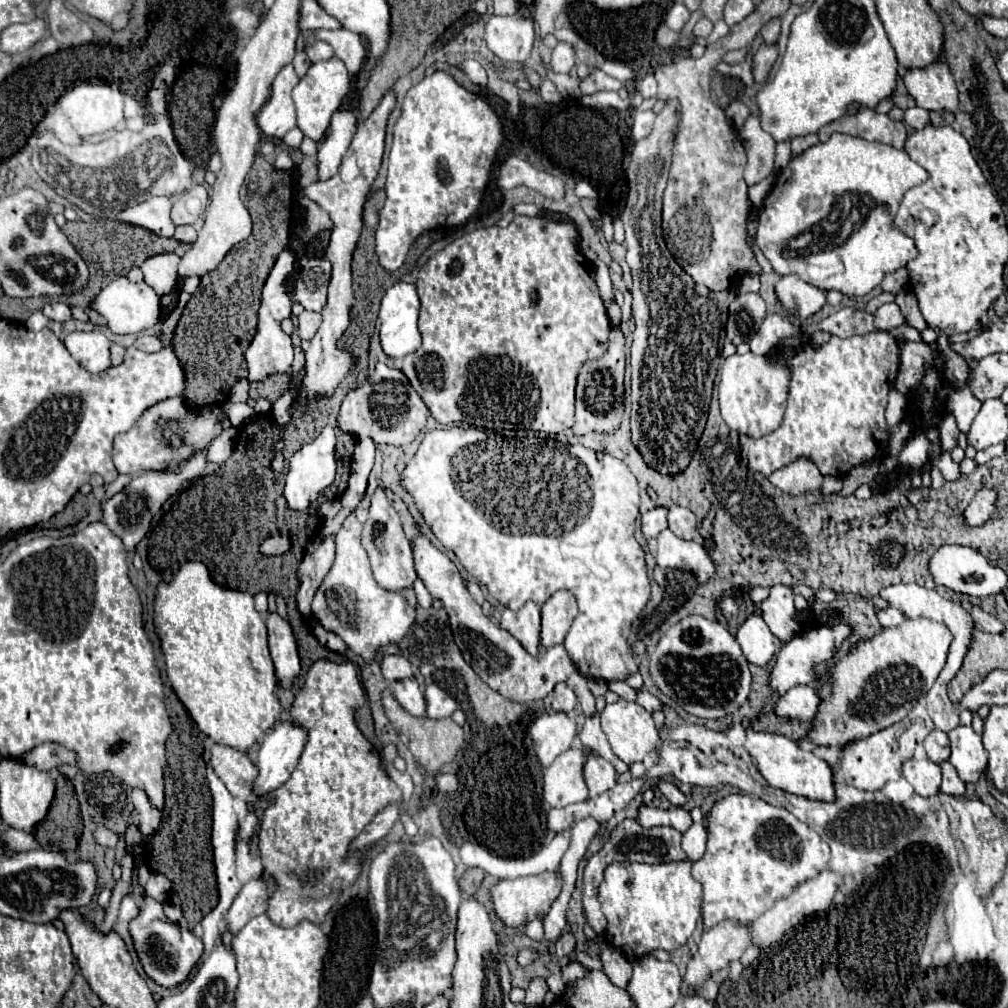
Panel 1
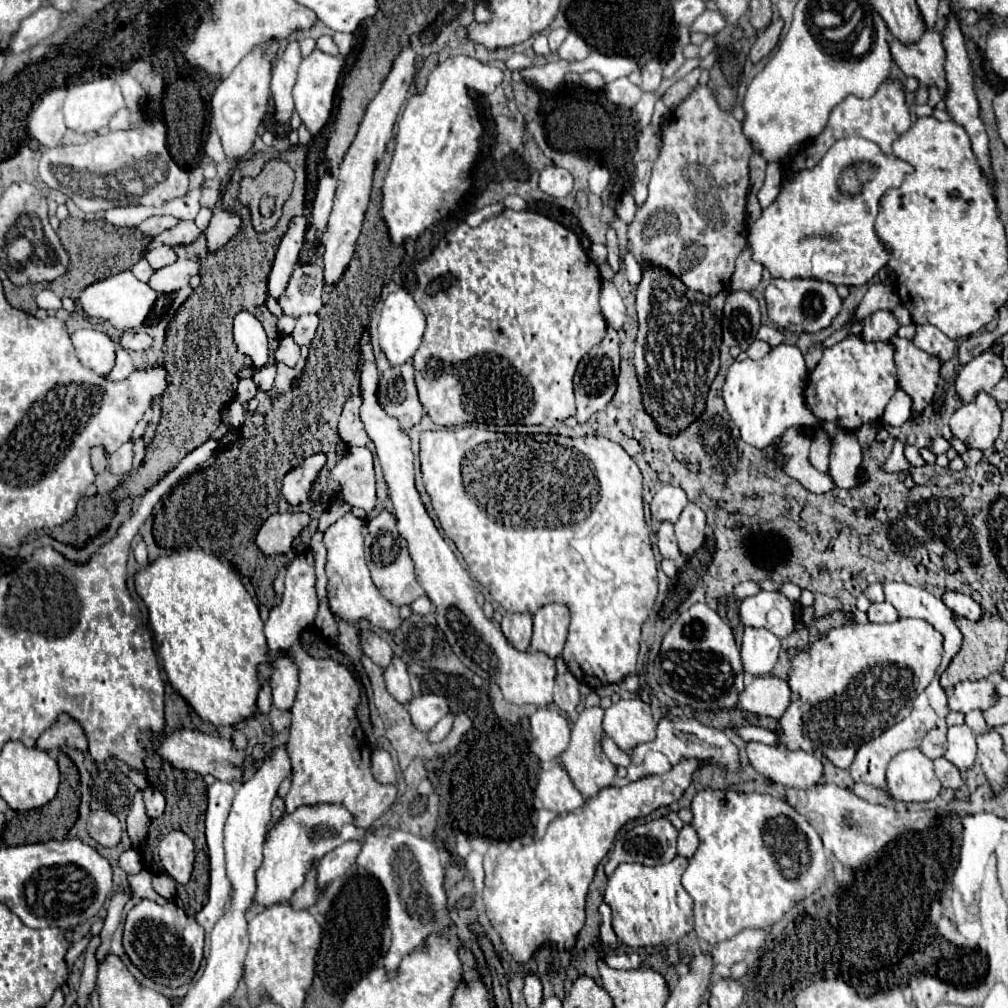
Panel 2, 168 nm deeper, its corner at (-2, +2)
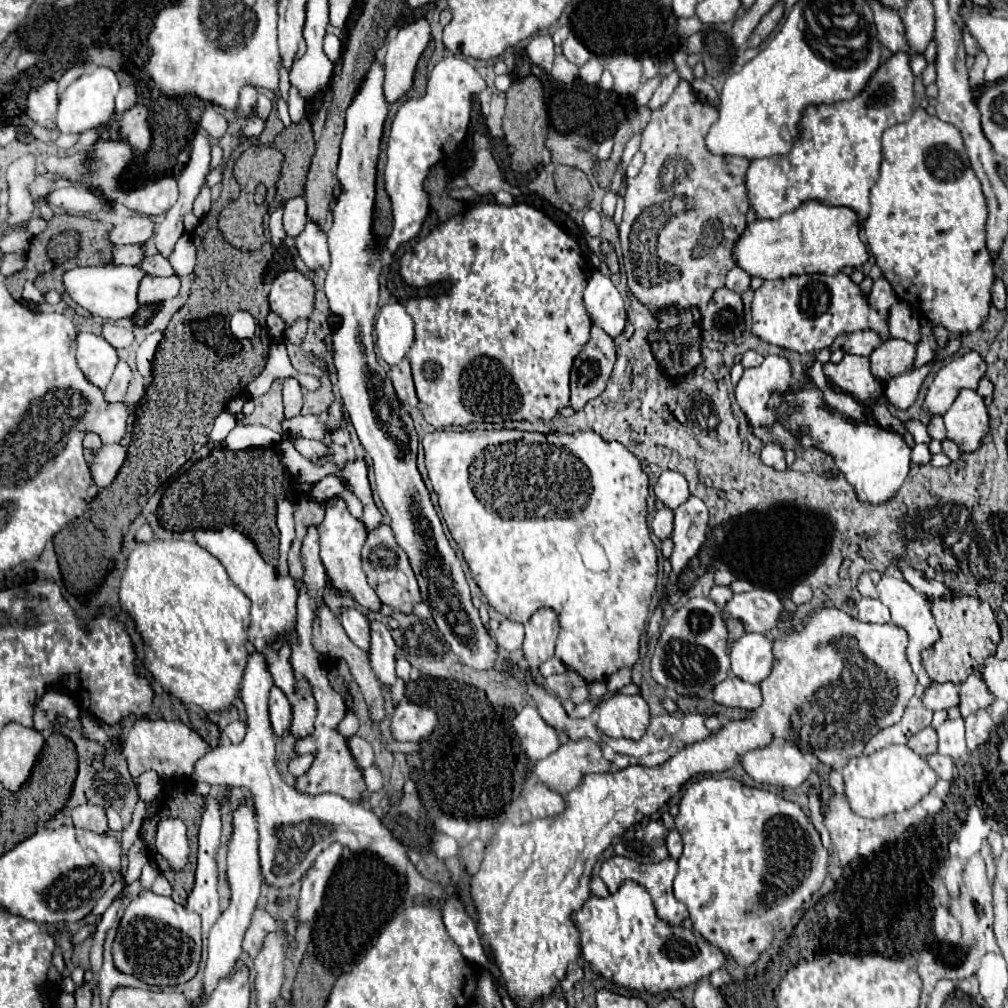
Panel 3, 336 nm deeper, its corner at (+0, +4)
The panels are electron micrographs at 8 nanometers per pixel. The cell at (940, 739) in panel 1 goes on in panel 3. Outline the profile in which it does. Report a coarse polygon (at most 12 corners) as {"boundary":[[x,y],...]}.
{"boundary":[[932,726],[908,740],[908,746],[930,756],[938,750],[938,734]]}

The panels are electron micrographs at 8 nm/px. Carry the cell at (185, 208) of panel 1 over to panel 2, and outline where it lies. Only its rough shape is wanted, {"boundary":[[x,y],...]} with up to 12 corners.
{"boundary":[[150,216],[138,228],[154,238],[174,228],[180,220],[172,216]]}

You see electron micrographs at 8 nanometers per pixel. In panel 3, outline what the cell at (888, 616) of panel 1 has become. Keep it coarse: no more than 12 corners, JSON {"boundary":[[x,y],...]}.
{"boundary":[[862,598],[858,620],[890,622],[890,610],[876,598]]}

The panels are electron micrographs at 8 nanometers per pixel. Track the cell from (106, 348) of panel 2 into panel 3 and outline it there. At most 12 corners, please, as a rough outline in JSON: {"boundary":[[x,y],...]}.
{"boundary":[[80,332],[76,362],[104,390],[118,364],[102,336]]}

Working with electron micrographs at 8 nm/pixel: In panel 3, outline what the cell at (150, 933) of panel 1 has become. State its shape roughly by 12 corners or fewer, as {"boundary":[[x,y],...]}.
{"boundary":[[144,890],[112,954],[150,986],[198,972],[200,916]]}

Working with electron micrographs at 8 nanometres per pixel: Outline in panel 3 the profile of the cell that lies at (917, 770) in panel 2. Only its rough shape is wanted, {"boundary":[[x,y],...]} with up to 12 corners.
{"boundary":[[908,746],[852,758],[846,800],[864,818],[916,806],[938,782]]}

